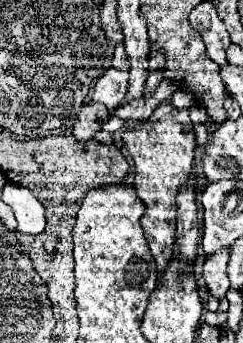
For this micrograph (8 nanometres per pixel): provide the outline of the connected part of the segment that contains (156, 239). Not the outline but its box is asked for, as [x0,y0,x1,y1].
[122,102,194,276]

